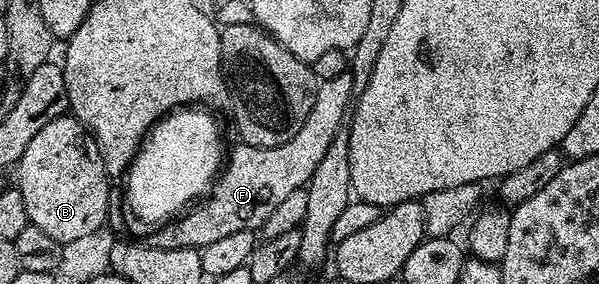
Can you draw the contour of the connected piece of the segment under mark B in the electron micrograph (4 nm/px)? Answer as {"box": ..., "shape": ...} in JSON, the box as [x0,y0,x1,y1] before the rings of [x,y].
{"box":[17,113,113,244],"shape":[[[68,113],[57,117],[49,121],[45,129],[38,130],[33,136],[33,141],[25,145],[25,153],[17,164],[18,171],[17,186],[21,197],[25,197],[28,224],[49,233],[49,237],[53,237],[57,242],[65,244],[76,240],[77,237],[88,236],[108,222],[107,210],[113,187],[107,184],[109,176],[94,137],[74,115]]]}

